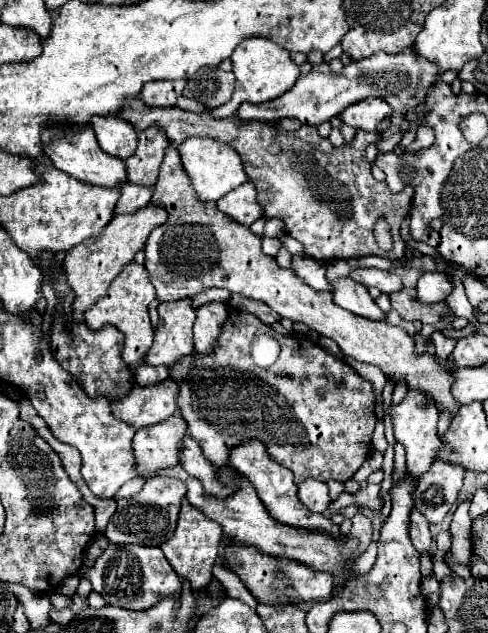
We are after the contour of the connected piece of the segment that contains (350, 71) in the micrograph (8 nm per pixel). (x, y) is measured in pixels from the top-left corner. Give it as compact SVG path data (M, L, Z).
M415 48L403 50L399 54L375 52L371 58L351 62L339 74L333 72L321 74L311 70L309 74L299 76L295 86L275 100L263 104L241 104L237 116L241 120L261 120L261 122L277 122L281 118L291 116L297 118L303 125L317 127L321 122L335 118L347 106L361 102L363 98L375 96L383 98L393 108L393 116L399 118L399 122L403 122L405 112L423 102L423 98L427 98L427 90L435 86L437 76L439 70L435 70L435 64L427 62L425 58L419 58L419 54L415 54Z

